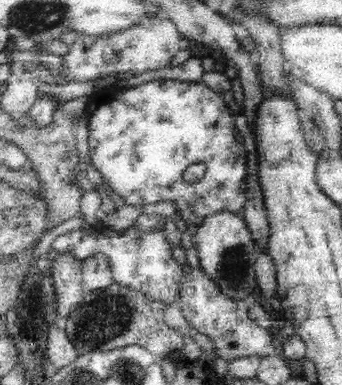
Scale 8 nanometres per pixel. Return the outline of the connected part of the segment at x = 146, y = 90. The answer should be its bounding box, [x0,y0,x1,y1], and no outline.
[88,79,246,226]

